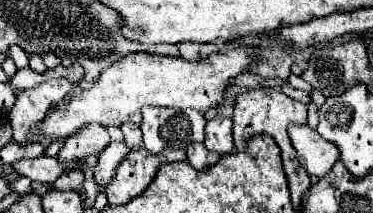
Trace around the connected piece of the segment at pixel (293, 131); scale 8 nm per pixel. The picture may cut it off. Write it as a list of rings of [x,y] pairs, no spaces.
[[[290,125],[288,133],[296,149],[298,161],[308,175],[324,177],[338,161],[338,147],[322,139],[316,129],[310,129],[308,125]]]

